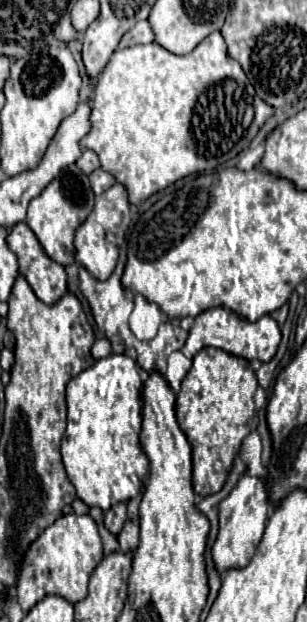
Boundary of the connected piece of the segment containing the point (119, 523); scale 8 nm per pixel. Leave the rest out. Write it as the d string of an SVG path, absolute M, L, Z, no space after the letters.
M124 504L112 506L110 510L104 512L104 524L106 524L106 528L108 528L114 536L120 534L120 530L122 530L122 526L124 526L124 520L126 520L126 506L124 506Z

